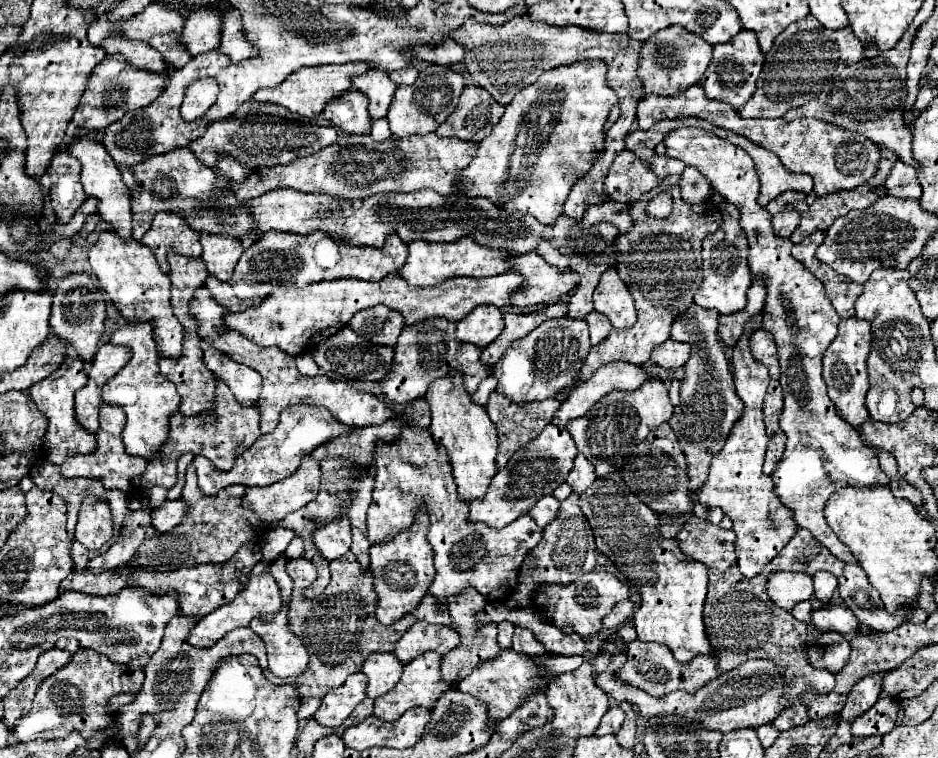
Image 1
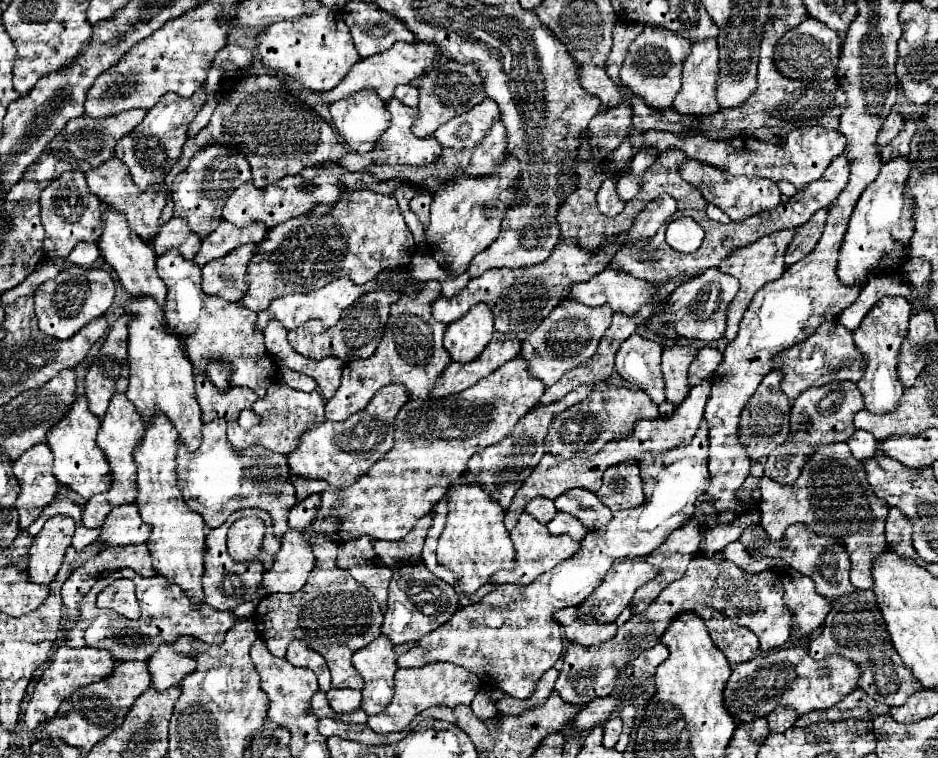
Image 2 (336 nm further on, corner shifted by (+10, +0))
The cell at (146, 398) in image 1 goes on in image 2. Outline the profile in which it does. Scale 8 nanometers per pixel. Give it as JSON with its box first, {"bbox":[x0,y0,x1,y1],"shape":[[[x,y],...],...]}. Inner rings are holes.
{"bbox":[134,419,206,609],"shape":[[[154,419],[154,427],[146,427],[144,441],[138,447],[134,461],[138,467],[138,505],[142,521],[152,527],[148,539],[148,551],[152,553],[152,567],[158,575],[166,577],[170,583],[178,585],[184,595],[190,599],[192,609],[198,609],[204,603],[202,593],[202,575],[204,575],[204,551],[206,551],[206,525],[204,519],[186,507],[182,491],[178,487],[176,475],[176,445],[178,433],[166,419]]]}

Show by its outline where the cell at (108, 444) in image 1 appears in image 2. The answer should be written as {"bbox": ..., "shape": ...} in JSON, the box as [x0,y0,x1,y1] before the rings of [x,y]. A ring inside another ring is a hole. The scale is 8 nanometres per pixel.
{"bbox":[82,393,144,529],"shape":[[[118,393],[114,395],[114,399],[110,401],[110,407],[102,419],[102,427],[98,431],[98,445],[100,449],[106,453],[112,471],[114,471],[114,487],[110,487],[110,491],[94,495],[86,507],[82,509],[82,523],[88,529],[96,529],[102,527],[104,519],[108,517],[108,513],[124,503],[132,503],[136,501],[136,465],[134,465],[134,451],[136,447],[142,443],[142,435],[144,435],[144,427],[142,421],[138,419],[138,411],[134,411],[134,403],[130,403],[130,399],[126,399],[126,395]]]}

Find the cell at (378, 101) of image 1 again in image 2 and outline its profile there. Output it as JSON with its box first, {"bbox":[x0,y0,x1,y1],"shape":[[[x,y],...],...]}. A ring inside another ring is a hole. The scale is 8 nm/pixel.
{"bbox":[372,97,442,165],"shape":[[[396,97],[386,103],[386,109],[392,113],[392,121],[382,139],[378,139],[372,161],[378,165],[436,163],[442,155],[442,145],[438,141],[424,141],[412,133],[412,121],[418,117],[418,111],[406,107]]]}

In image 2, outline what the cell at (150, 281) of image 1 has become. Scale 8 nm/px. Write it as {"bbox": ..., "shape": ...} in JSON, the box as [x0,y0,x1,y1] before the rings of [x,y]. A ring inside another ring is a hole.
{"bbox":[126,297,202,451],"shape":[[[150,297],[132,299],[126,303],[126,313],[132,313],[130,339],[128,339],[128,363],[130,363],[130,385],[126,397],[136,405],[144,423],[150,423],[156,413],[164,413],[176,427],[180,441],[188,451],[196,451],[202,443],[202,419],[200,407],[194,395],[194,369],[190,359],[176,337],[164,331],[164,311]]]}

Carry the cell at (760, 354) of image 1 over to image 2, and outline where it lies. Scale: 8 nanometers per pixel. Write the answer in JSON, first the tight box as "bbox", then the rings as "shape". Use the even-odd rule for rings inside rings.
{"bbox":[774,319,866,401],"shape":[[[834,319],[822,323],[818,331],[810,335],[810,339],[798,343],[798,347],[792,347],[778,355],[778,359],[774,359],[774,367],[782,367],[782,391],[790,397],[790,401],[794,401],[802,391],[810,387],[820,387],[832,381],[858,383],[858,379],[862,379],[864,375],[866,361],[852,341],[852,331],[848,331],[846,327],[842,327],[842,323],[838,323],[838,319]]]}

